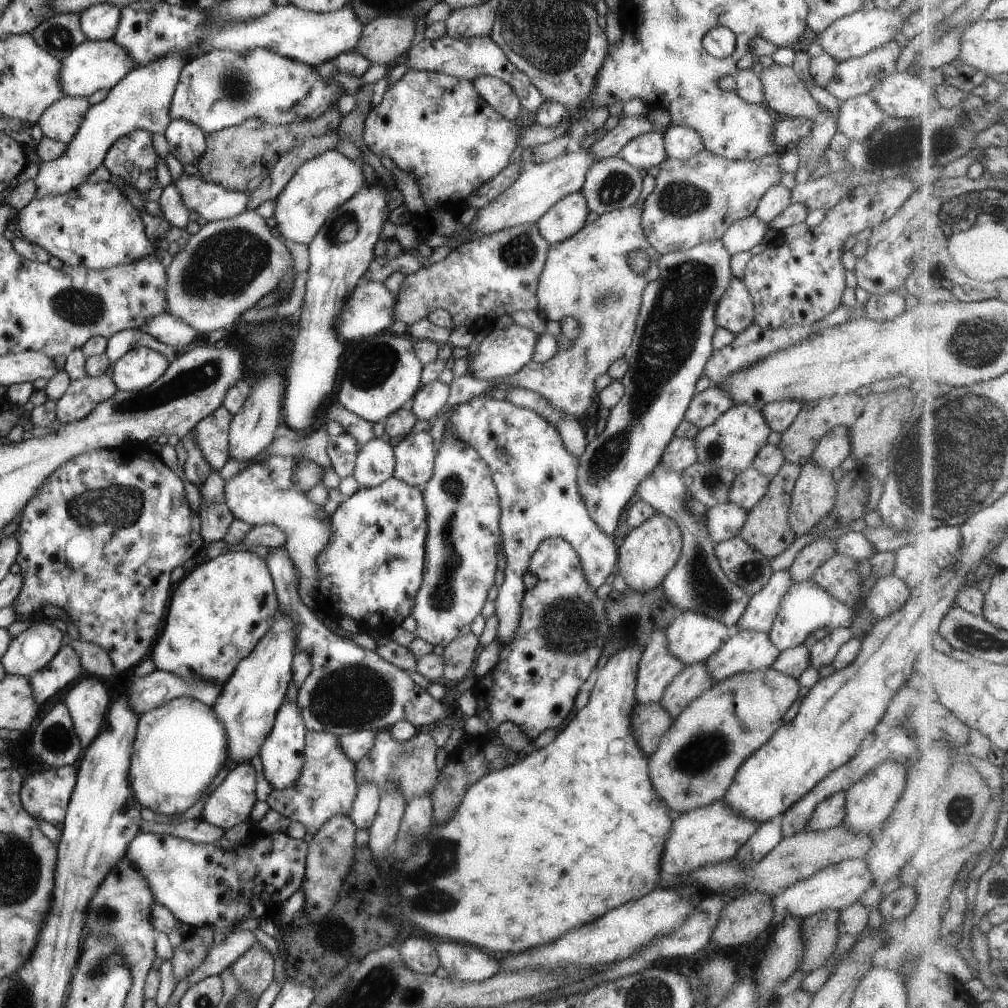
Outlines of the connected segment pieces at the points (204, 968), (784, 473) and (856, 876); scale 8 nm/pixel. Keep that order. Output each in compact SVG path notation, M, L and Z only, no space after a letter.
M242 930L228 933L226 939L220 944L212 944L210 952L206 954L206 958L202 960L202 964L196 970L192 970L186 977L188 989L192 984L208 978L212 975L221 975L222 970L226 966L234 964L240 956L244 956L254 943L257 942L254 932L250 930Z
M785 462L782 468L771 477L766 494L748 511L746 522L743 524L740 536L759 550L764 556L774 559L781 552L784 552L797 536L790 526L788 520L788 513L791 503L791 496L795 482L799 477L801 465L794 464L793 462Z
M866 858L846 859L836 864L820 870L808 878L808 880L799 880L796 884L788 886L784 892L775 894L772 897L772 910L774 910L775 921L779 922L788 916L800 916L806 918L822 912L822 910L841 911L851 904L857 903L859 898L866 892L872 882L872 874L868 870Z

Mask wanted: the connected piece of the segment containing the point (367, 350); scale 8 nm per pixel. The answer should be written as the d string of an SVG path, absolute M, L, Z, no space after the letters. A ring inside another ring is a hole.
M390 331L362 338L344 364L344 376L337 402L368 422L384 422L402 404L415 396L420 388L420 374L424 365L416 356L413 339Z

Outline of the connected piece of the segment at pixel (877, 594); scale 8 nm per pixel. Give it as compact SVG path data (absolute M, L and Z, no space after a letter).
M896 575L880 577L864 600L874 618L883 619L900 610L910 598L910 588Z

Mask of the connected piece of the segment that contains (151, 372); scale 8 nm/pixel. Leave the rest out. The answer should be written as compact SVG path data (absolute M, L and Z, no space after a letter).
M138 347L120 356L112 368L118 390L142 390L156 382L170 364L165 354L151 348Z

